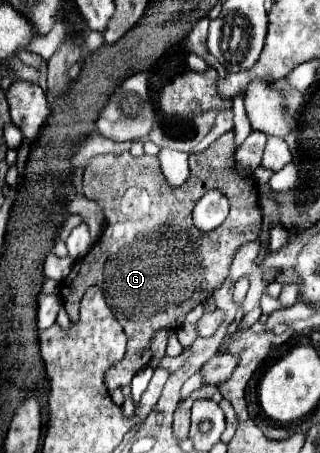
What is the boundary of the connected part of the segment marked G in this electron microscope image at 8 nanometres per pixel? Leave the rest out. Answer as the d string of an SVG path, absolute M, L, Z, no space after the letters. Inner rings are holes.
M232 131L224 133L220 139L216 139L216 141L214 141L208 149L204 149L202 153L190 155L190 177L188 177L188 181L186 181L184 185L180 185L180 187L172 187L172 185L166 183L166 177L164 177L164 173L162 173L162 169L160 169L158 157L150 157L150 155L132 157L130 153L122 153L122 155L100 155L100 157L94 157L94 159L86 165L86 169L84 169L84 189L82 189L82 191L84 191L84 195L86 195L88 199L94 199L94 201L102 203L104 215L106 215L106 229L104 229L102 237L94 243L94 247L90 249L90 253L88 253L84 259L80 259L80 261L74 263L70 275L62 281L62 291L60 291L60 293L62 293L64 301L66 301L66 311L68 311L68 315L70 315L72 321L78 319L80 299L82 299L86 287L90 287L90 285L100 285L106 297L122 297L122 315L126 315L126 331L130 331L130 341L128 341L128 349L126 349L126 355L124 355L122 363L116 363L116 365L106 373L106 387L108 387L108 391L112 393L116 387L126 387L126 385L132 381L132 377L134 377L140 369L144 369L144 367L150 363L150 359L152 359L152 355L150 355L150 339L152 339L154 331L160 331L160 329L178 329L178 327L184 323L184 317L186 317L196 305L204 303L216 289L220 289L220 287L224 285L224 281L226 281L226 277L228 277L230 263L232 263L236 251L238 251L244 243L258 241L262 213L260 213L260 207L258 207L258 187L256 187L256 181L252 181L250 175L246 177L246 175L240 175L240 173L236 171L236 163L234 163L234 133L232 133ZM208 189L218 189L218 191L222 191L222 193L228 197L228 201L230 201L230 215L226 217L226 221L224 221L220 227L216 227L216 229L212 229L212 231L206 233L206 231L198 231L198 229L190 223L190 219L192 219L192 207L196 205L196 201L198 201Z

